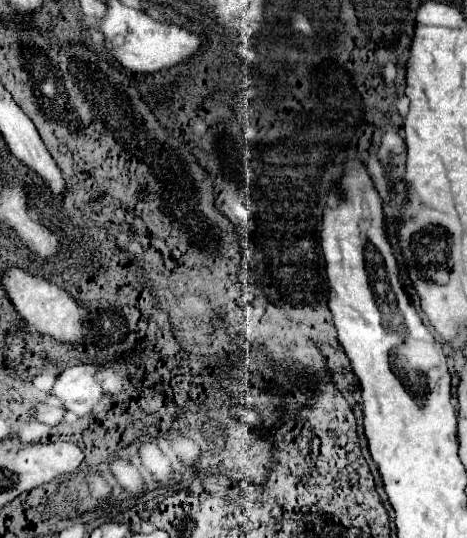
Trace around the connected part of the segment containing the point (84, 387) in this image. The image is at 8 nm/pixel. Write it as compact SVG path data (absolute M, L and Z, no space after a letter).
M78 365L78 367L70 367L66 371L62 371L52 387L52 395L56 399L60 399L64 405L66 405L66 411L68 413L74 413L74 415L86 415L92 411L92 407L104 397L104 391L100 387L100 383L94 379L94 373L100 371L98 365Z

